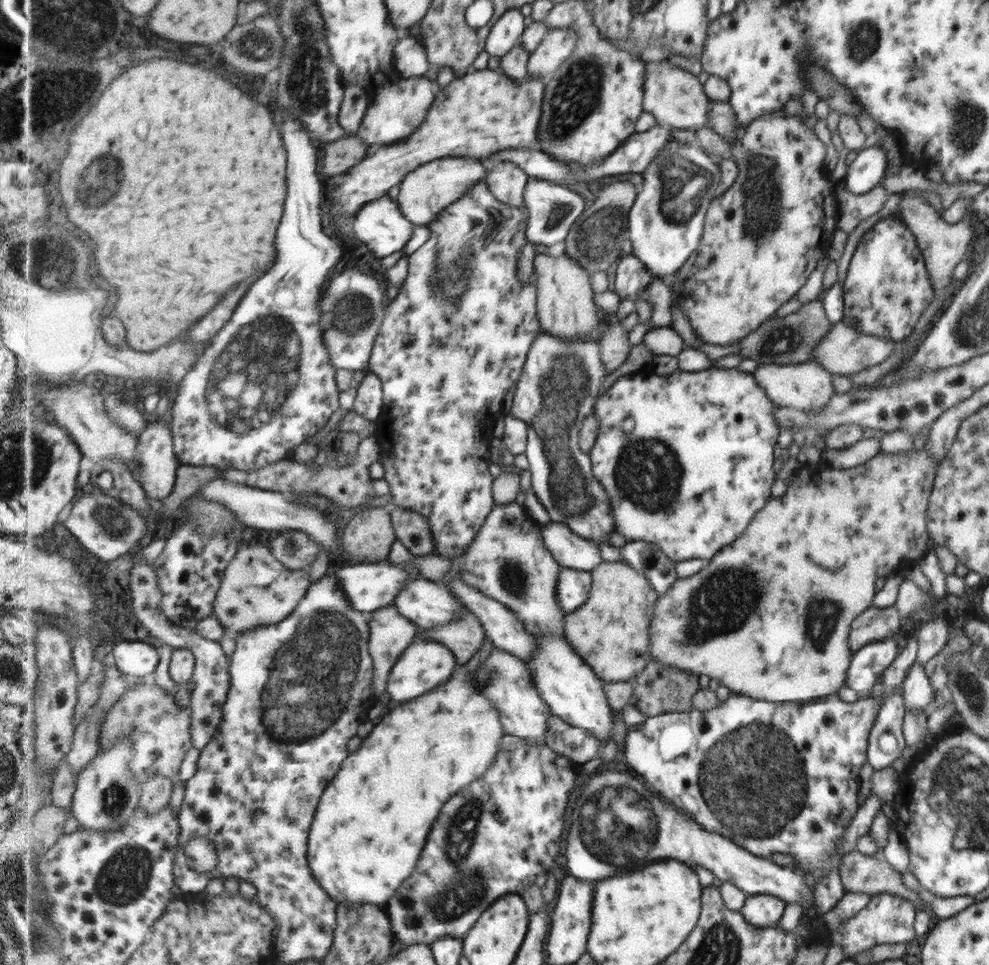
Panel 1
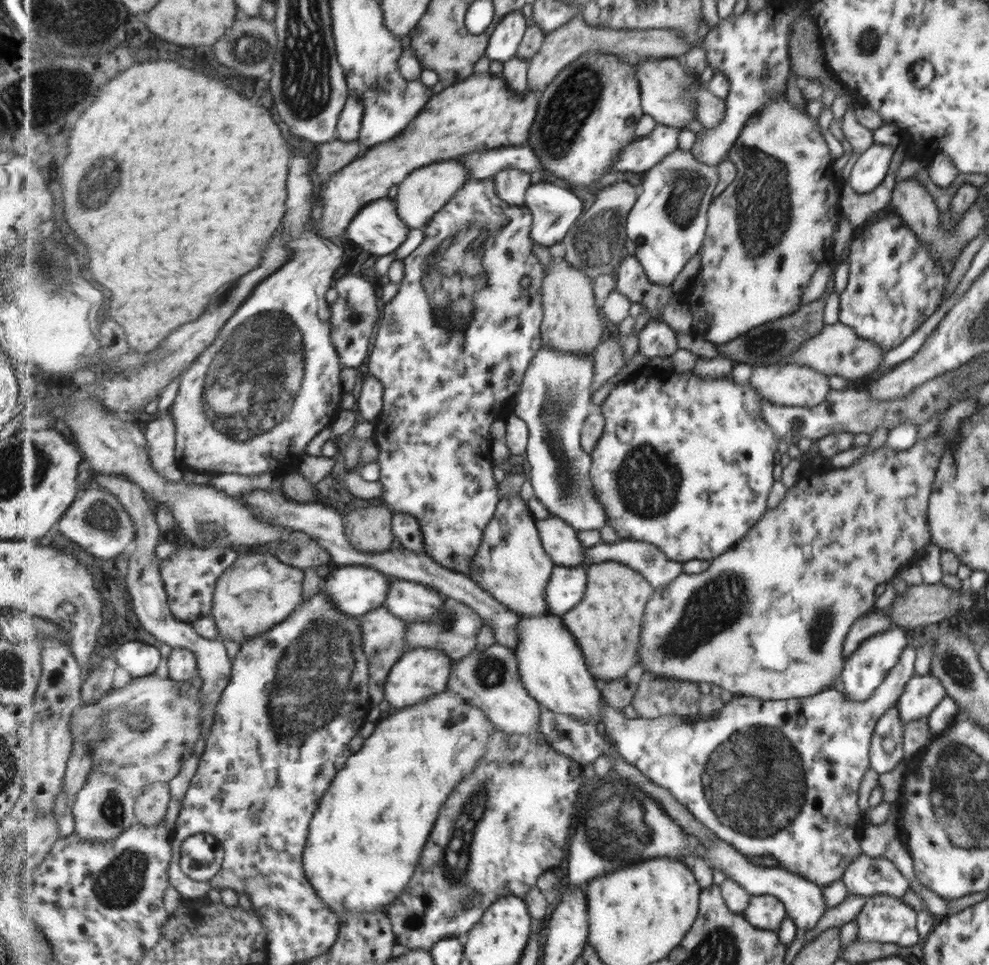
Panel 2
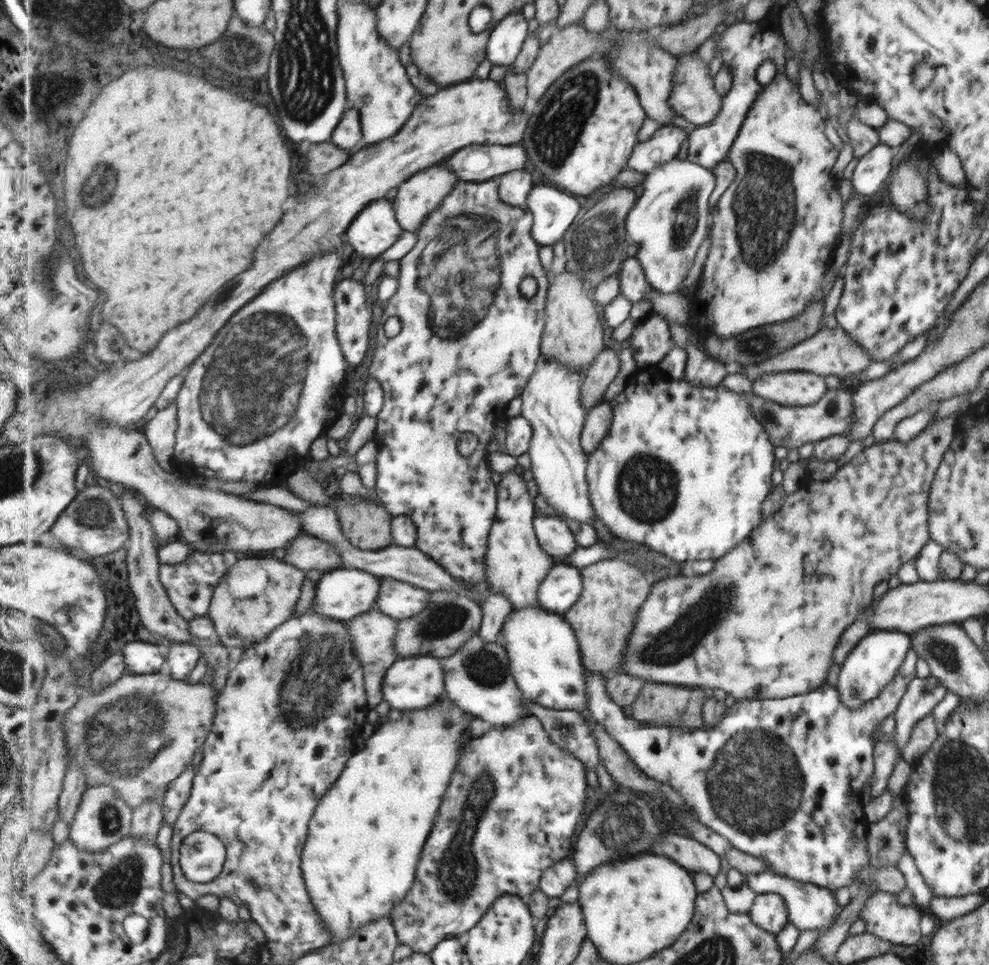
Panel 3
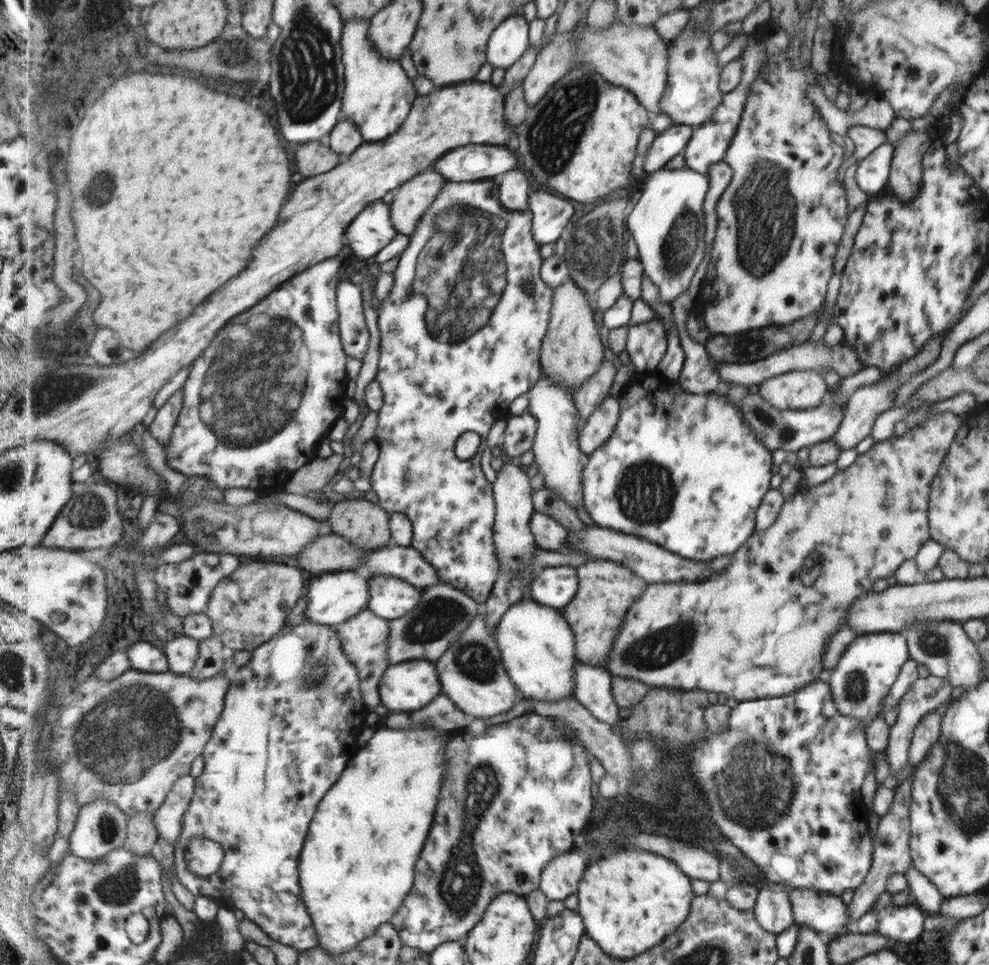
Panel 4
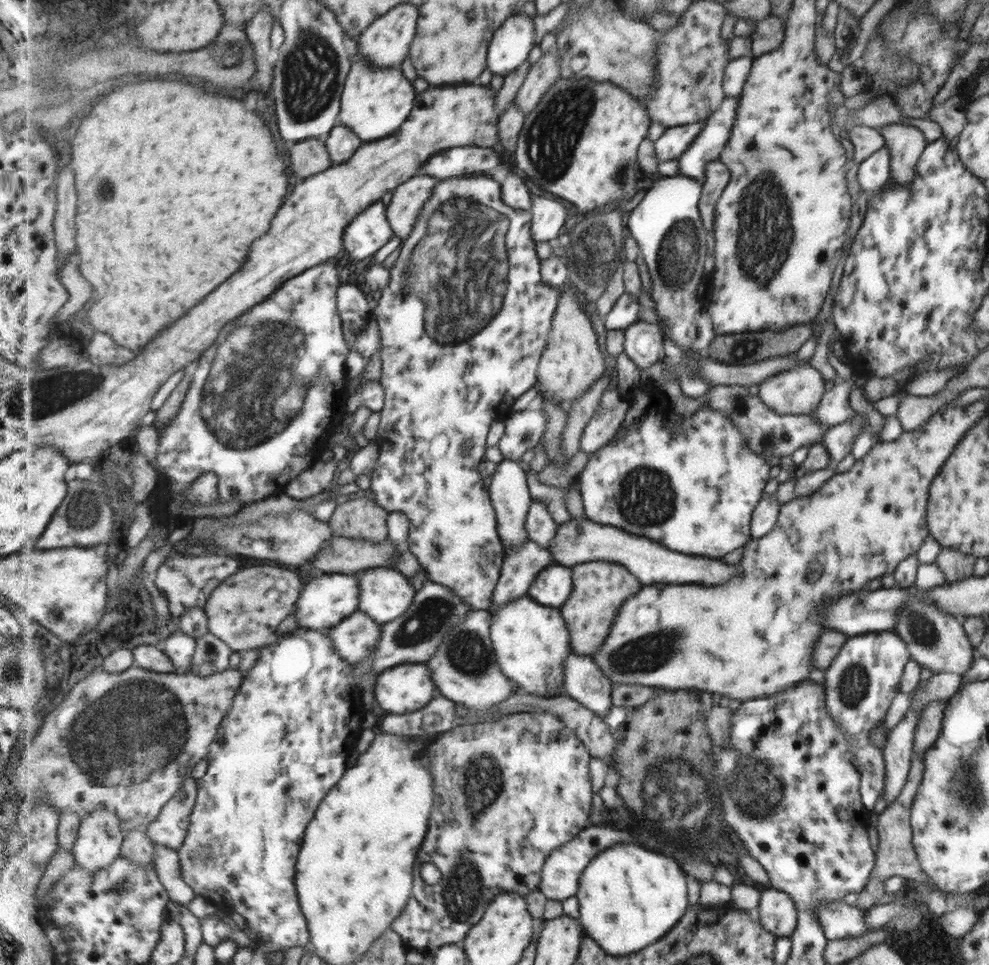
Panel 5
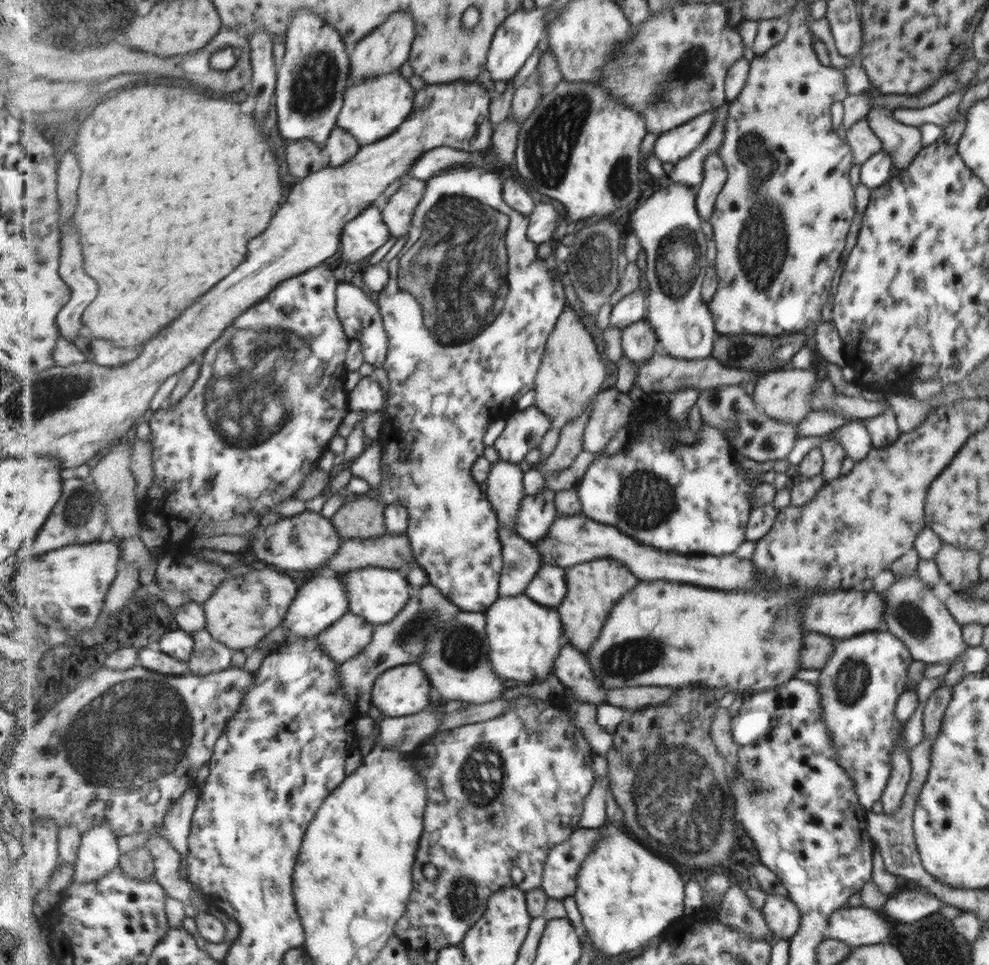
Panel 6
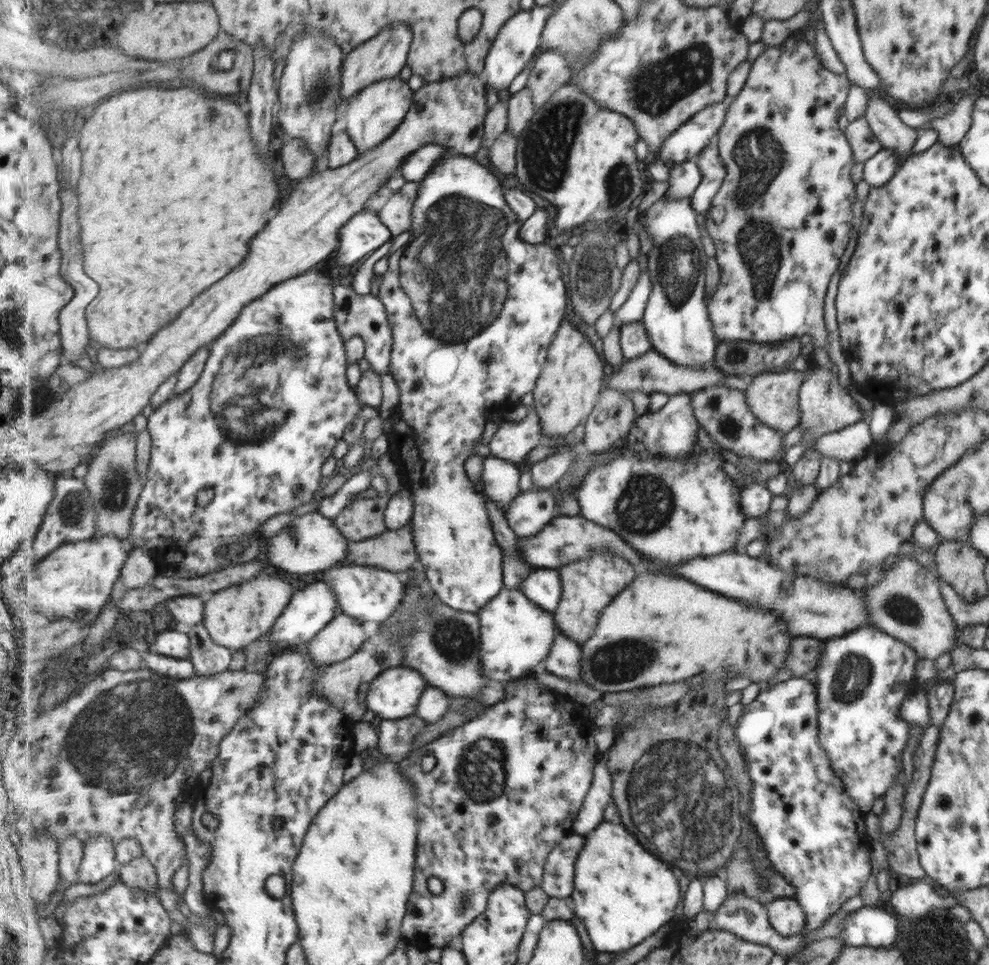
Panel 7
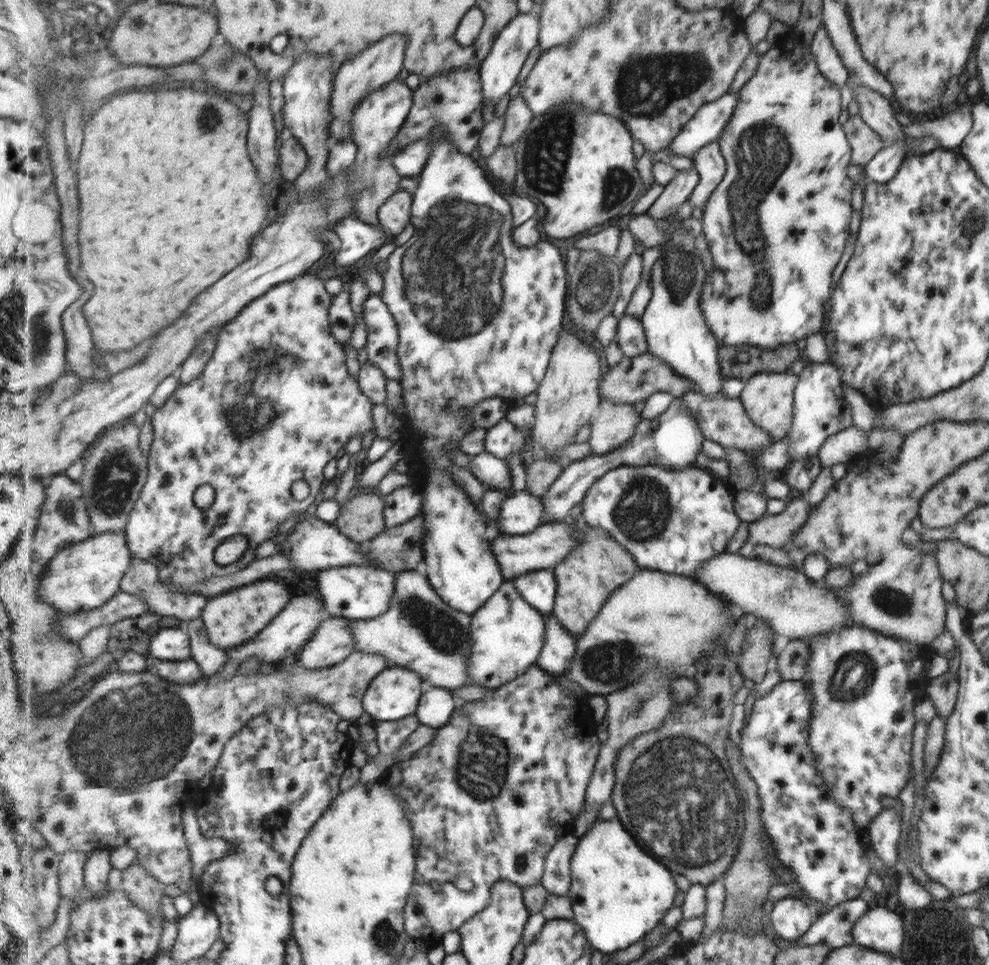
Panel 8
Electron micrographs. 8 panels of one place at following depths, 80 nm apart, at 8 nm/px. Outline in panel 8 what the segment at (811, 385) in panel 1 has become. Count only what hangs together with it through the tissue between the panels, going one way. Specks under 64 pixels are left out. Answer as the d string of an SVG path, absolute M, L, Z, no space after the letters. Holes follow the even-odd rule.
M757 373L744 381L738 399L751 422L765 434L769 434L772 442L777 442L789 433L793 414L793 389L798 375L785 373Z

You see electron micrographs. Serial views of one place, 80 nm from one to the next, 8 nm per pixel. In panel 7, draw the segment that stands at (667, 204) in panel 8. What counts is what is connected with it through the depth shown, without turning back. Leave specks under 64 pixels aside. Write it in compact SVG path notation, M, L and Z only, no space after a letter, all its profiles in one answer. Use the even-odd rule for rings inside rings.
M694 158L676 164L670 172L669 187L666 197L670 199L686 199L694 192L702 174Z

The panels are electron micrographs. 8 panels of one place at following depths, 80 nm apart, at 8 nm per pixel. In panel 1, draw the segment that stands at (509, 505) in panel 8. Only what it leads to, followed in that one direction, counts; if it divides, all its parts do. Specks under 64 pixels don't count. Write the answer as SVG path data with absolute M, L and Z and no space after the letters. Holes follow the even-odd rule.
M562 522L543 526L547 548L562 568L593 572L601 565L601 550L595 541L583 538Z

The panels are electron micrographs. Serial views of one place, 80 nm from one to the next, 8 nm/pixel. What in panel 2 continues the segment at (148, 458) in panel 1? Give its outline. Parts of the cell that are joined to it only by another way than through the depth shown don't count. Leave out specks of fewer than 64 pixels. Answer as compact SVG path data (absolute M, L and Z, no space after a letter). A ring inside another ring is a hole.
M170 411L158 412L158 417L147 425L145 432L151 465L170 482L179 482L184 473L177 464L176 436L175 418Z

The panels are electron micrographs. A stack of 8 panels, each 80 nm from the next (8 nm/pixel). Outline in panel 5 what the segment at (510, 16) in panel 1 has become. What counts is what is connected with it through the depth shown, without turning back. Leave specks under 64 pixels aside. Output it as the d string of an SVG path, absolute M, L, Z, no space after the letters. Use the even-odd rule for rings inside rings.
M524 13L512 15L495 32L488 50L488 68L493 74L500 74L506 77L510 72L518 69L521 64L527 61L529 52L535 48L535 24L533 24L533 18L536 15L527 16Z

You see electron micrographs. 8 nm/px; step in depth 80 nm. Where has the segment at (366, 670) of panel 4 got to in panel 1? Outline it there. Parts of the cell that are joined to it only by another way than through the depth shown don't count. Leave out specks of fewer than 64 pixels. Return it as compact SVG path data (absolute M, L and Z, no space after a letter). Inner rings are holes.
M394 604L375 610L372 613L372 619L370 620L370 653L374 660L374 684L377 696L386 692L392 670L400 656L416 638L418 627L412 620L402 615Z

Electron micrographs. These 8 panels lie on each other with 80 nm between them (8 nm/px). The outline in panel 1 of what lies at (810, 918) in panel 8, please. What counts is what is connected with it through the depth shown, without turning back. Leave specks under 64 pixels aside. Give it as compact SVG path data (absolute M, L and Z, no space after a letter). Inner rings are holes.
M748 895L743 901L742 918L755 927L774 927L785 910L784 903L771 895Z

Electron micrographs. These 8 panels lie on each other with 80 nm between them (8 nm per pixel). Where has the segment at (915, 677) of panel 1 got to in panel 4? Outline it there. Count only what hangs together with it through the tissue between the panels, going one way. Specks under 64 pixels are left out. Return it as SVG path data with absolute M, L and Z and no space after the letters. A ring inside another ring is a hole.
M927 675L923 678L915 679L907 689L907 692L899 699L897 704L897 715L895 722L889 727L888 730L888 745L885 748L884 753L890 766L890 777L888 779L888 785L891 788L895 788L897 783L896 776L900 773L900 768L903 765L907 765L907 749L910 745L910 740L915 726L925 714L931 711L937 711L941 706L948 702L949 693L951 692L951 686L944 678L939 678L933 675Z

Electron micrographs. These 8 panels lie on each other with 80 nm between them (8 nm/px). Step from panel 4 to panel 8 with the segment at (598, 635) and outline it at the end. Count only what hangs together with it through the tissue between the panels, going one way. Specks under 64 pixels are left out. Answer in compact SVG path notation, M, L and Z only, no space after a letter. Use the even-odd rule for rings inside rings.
M581 515L578 517L580 528L580 545L566 558L563 564L555 567L555 576L558 580L559 600L554 608L554 616L576 638L583 636L592 622L621 584L627 584L640 571L635 558L619 542L613 540L611 534L599 527L591 526Z

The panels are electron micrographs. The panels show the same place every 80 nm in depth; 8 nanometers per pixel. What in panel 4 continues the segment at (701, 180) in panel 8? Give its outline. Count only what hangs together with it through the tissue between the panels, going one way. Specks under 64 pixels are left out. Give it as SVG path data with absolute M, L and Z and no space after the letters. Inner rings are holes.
M723 160L710 165L706 172L710 188L703 204L703 210L706 214L705 238L703 238L703 254L709 252L714 238L716 228L716 202L721 193L726 189L732 177L731 167Z

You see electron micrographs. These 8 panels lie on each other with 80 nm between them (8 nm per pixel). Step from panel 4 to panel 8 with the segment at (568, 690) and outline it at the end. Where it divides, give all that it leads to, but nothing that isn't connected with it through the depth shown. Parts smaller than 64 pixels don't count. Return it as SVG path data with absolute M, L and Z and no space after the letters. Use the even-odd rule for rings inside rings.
M505 580L502 588L473 615L470 675L474 684L497 689L537 665L548 636L546 617L523 598L513 580Z

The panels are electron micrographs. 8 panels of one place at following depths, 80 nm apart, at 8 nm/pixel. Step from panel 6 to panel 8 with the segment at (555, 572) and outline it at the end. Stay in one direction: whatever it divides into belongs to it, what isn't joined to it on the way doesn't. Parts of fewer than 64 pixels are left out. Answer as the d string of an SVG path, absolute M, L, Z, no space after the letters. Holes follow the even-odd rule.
M549 569L532 571L513 580L523 598L544 614L554 612L558 580Z

